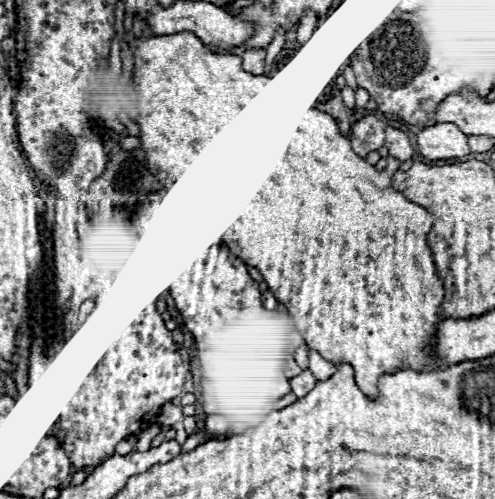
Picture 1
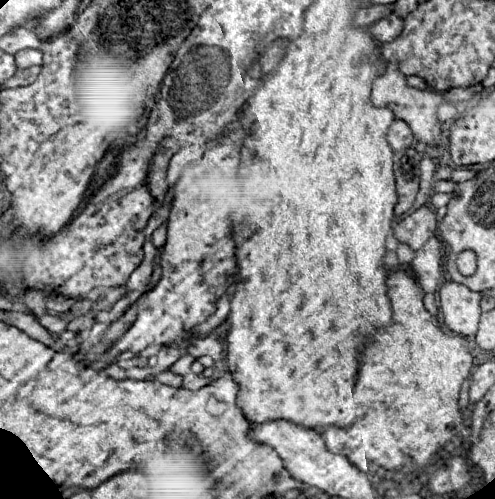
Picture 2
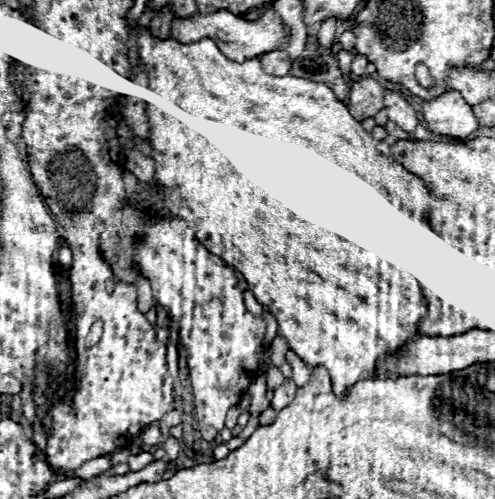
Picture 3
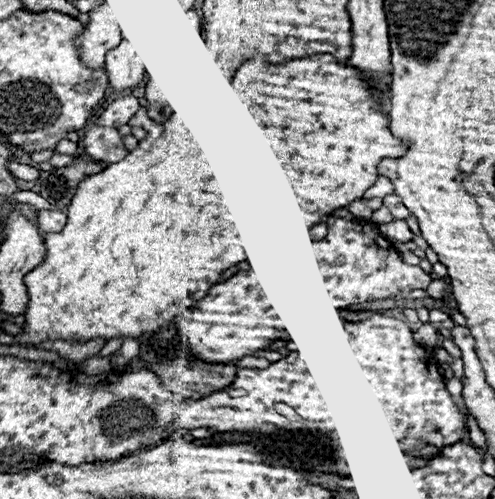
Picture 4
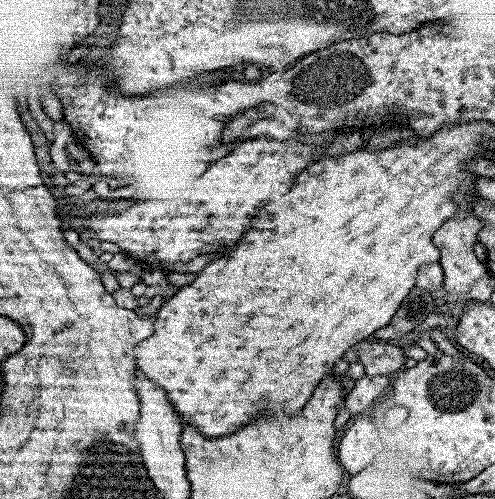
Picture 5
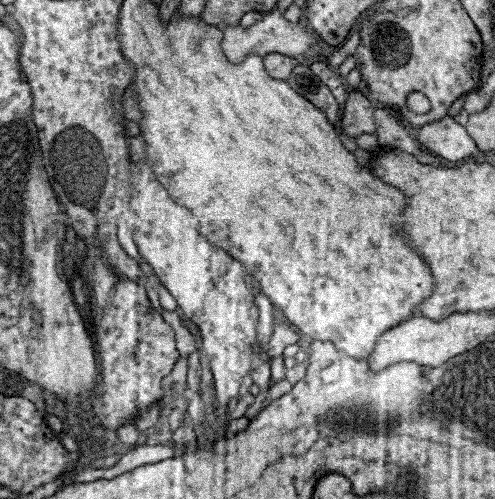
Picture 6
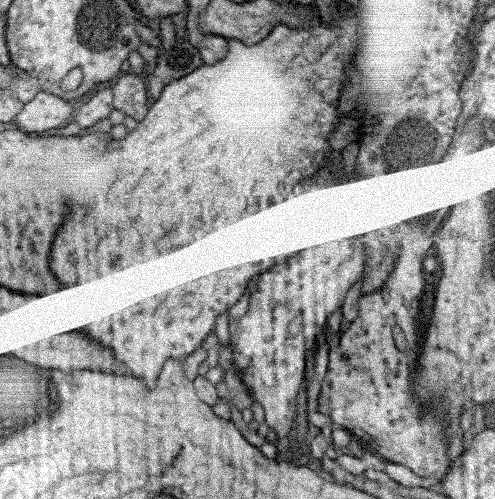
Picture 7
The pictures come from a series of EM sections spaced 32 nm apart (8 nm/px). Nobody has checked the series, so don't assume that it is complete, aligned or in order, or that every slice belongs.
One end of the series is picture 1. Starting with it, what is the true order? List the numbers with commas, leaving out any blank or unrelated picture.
1, 4, 3, 7, 5, 2, 6

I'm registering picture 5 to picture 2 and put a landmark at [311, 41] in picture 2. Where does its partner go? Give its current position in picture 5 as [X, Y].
[430, 150]

